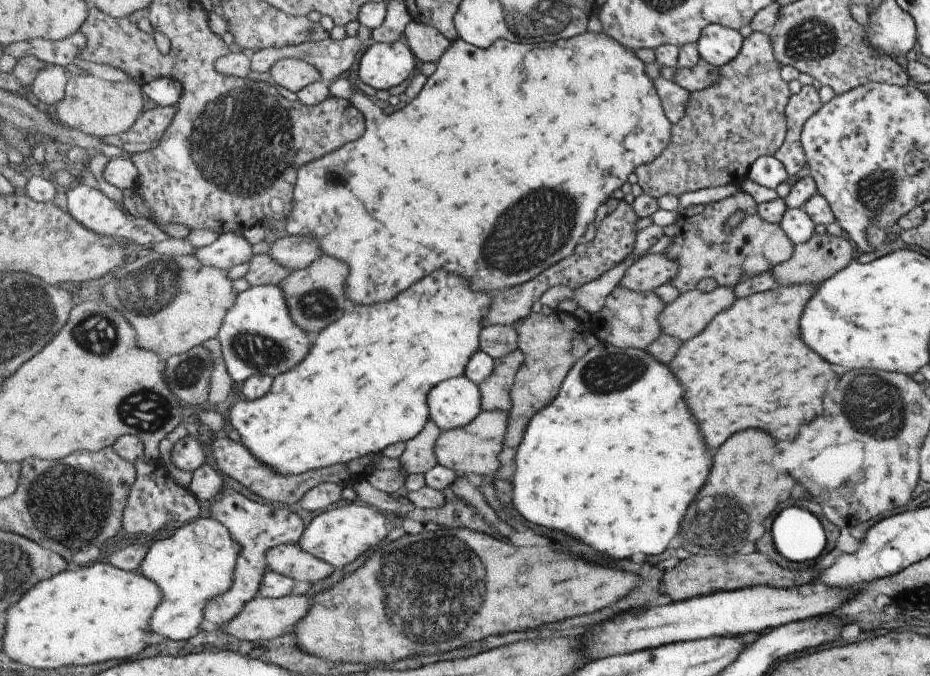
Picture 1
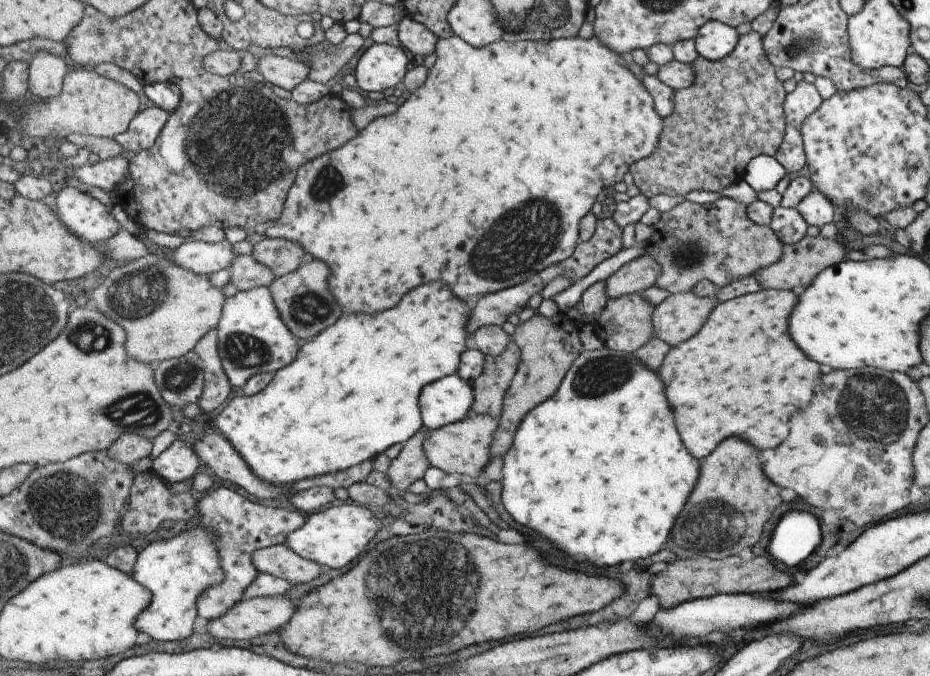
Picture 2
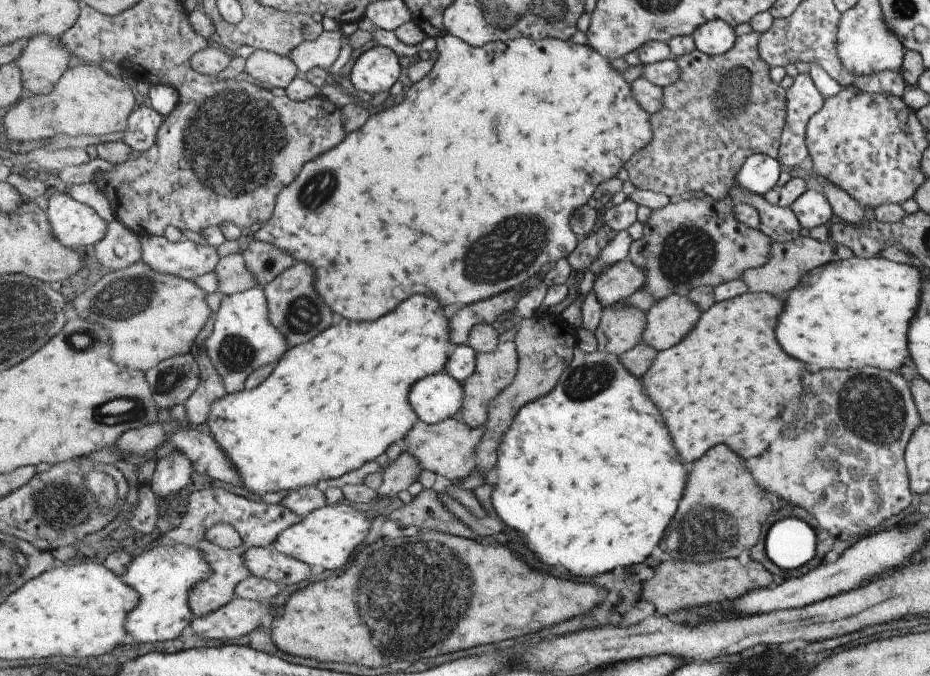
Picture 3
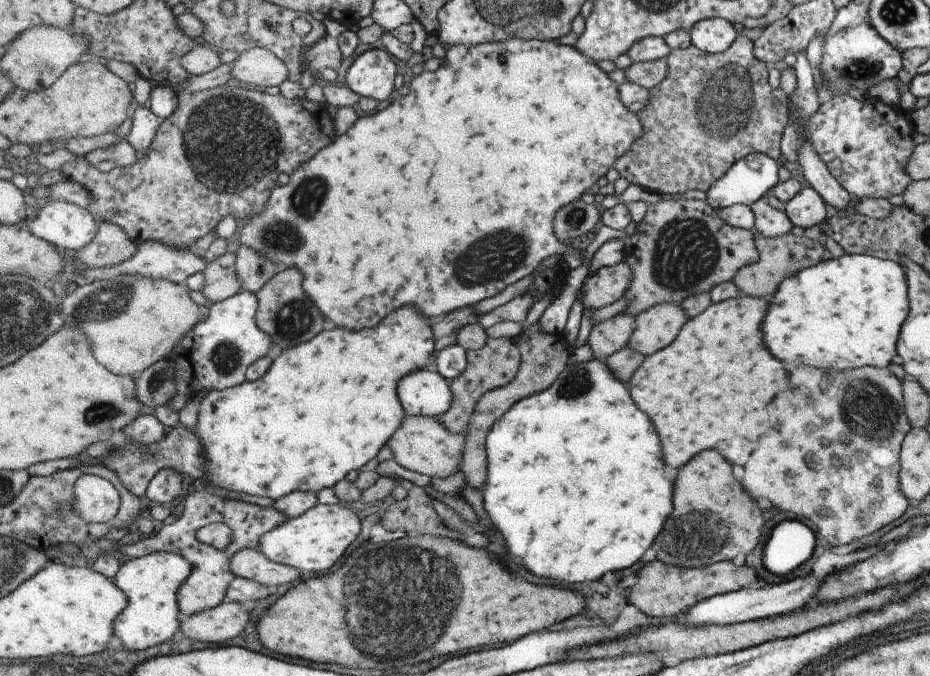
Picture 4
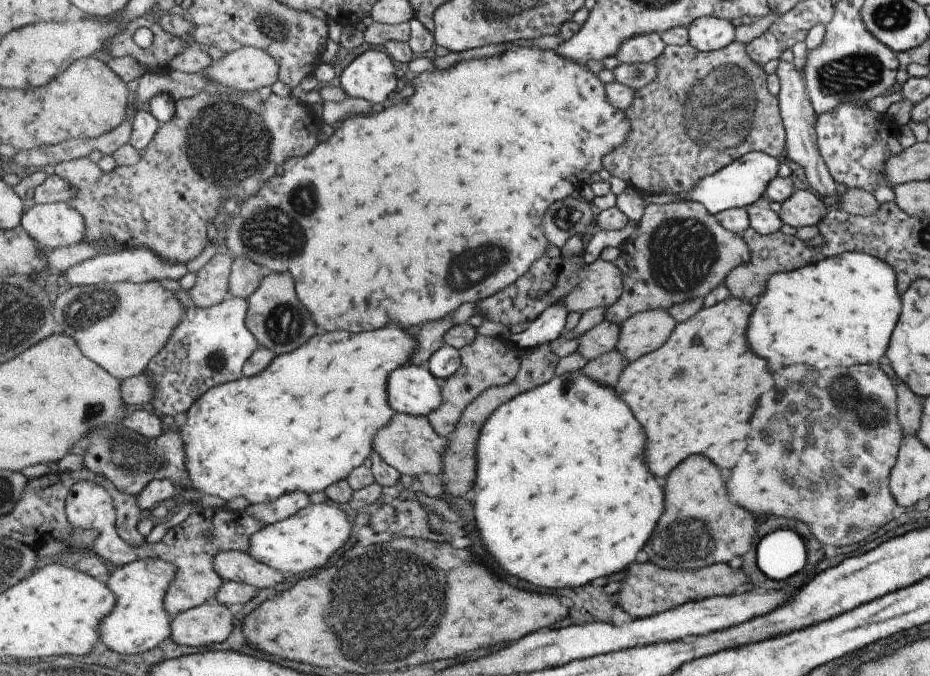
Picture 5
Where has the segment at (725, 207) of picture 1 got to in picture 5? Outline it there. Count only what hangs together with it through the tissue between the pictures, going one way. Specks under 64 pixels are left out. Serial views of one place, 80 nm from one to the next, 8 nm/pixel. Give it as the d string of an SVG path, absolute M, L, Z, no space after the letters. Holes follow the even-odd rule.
M678 201L667 204L649 203L644 206L637 223L635 238L625 239L615 264L623 272L622 294L610 307L606 307L605 321L622 323L635 313L651 309L668 309L670 306L704 297L712 288L724 282L730 270L745 264L750 250L740 234L724 229L714 215L697 201Z

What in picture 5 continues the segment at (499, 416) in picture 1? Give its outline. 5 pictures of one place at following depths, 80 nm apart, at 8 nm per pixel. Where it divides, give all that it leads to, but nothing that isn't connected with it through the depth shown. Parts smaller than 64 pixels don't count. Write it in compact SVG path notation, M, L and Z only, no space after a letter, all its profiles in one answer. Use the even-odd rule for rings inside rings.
M396 412L390 425L378 433L375 451L400 474L443 474L446 469L443 458L450 448L450 440L451 438L444 437L435 430L428 416Z

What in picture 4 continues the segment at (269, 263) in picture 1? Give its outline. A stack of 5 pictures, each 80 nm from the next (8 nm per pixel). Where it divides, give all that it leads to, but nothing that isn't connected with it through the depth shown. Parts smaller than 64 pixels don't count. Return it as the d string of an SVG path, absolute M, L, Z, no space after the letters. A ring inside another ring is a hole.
M231 249L212 260L203 272L205 286L201 292L213 300L213 304L241 292L242 282L237 272L236 262L237 254L235 249Z

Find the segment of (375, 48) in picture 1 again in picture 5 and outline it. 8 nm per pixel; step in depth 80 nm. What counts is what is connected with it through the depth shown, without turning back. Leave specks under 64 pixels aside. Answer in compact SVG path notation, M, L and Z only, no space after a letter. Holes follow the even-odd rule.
M368 50L349 63L340 82L350 97L387 105L395 99L395 64L387 50Z

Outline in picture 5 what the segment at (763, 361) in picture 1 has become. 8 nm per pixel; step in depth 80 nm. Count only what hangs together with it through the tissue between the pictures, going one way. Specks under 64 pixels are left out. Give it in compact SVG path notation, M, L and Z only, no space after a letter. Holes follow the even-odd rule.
M735 297L710 307L703 306L687 320L677 323L669 338L659 348L627 363L611 387L619 390L619 394L631 402L631 410L643 418L643 426L647 426L647 434L651 434L651 472L658 479L663 480L670 470L691 454L705 454L715 466L724 471L730 470L740 460L747 446L745 438L749 432L753 406L757 398L773 384L771 372L767 372L767 364L763 358L749 350L745 340L753 309L753 302L747 303ZM669 362L673 368L677 366L677 378L681 380L669 380Z

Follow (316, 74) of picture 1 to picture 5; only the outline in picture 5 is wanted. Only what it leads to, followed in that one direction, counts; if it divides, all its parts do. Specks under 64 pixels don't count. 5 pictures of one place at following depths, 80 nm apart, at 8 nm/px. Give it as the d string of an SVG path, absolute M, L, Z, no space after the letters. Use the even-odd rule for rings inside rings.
M242 47L226 53L207 68L213 82L245 93L273 86L279 80L282 66L266 50Z

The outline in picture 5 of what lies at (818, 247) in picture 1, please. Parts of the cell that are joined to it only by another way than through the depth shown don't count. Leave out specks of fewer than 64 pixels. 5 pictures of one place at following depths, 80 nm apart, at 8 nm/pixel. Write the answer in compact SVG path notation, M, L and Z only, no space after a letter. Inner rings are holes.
M751 227L740 233L750 250L749 260L730 270L724 278L723 284L728 288L729 297L745 300L757 300L766 289L767 279L775 273L789 272L808 265L817 259L816 249L806 245L806 241L797 239L795 235L789 236L779 231L768 235L757 234Z

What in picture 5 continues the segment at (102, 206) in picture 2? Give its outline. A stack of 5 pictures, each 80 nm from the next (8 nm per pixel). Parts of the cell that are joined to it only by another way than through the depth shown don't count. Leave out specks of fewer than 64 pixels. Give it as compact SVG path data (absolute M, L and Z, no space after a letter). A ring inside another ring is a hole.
M70 203L33 204L21 226L43 250L54 250L83 243L88 233L86 216Z

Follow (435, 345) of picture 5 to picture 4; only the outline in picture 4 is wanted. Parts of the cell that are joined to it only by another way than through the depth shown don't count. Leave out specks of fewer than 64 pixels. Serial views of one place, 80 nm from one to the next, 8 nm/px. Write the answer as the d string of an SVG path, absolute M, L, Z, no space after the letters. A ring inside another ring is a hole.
M465 307L433 321L433 330L436 340L436 351L442 350L455 345L459 338L459 333L465 326L471 323L477 323L481 320L482 314L477 314L474 307Z

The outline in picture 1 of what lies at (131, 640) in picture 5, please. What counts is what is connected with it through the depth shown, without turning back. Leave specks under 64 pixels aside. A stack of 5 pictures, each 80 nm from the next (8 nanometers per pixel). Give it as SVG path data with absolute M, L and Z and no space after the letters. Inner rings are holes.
M213 515L185 523L166 539L155 541L145 557L139 572L156 582L163 591L163 602L151 619L152 632L175 641L188 641L201 632L206 606L212 599L221 597L234 585L240 546L235 542L228 526Z

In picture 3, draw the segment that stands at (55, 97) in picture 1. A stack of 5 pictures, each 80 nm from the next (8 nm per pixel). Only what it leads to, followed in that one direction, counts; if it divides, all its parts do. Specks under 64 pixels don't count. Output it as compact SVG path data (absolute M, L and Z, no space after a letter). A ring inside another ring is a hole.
M41 33L28 40L23 56L15 63L22 68L24 88L33 95L48 95L76 62L61 37Z

